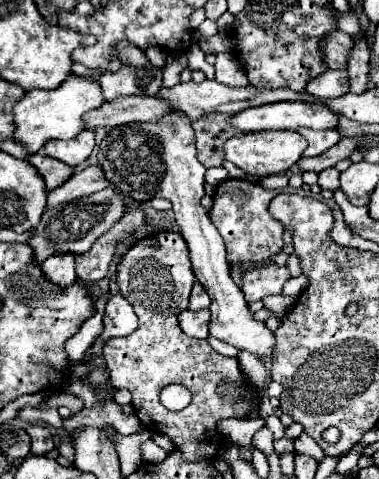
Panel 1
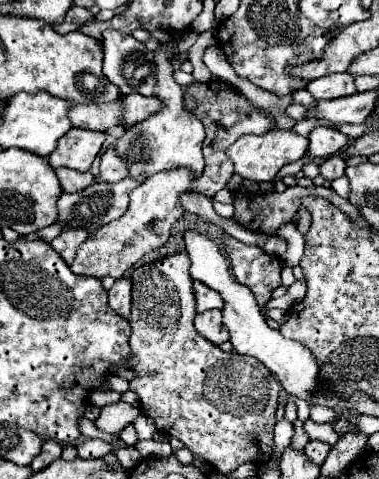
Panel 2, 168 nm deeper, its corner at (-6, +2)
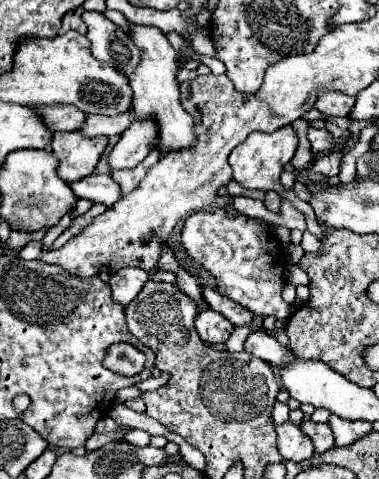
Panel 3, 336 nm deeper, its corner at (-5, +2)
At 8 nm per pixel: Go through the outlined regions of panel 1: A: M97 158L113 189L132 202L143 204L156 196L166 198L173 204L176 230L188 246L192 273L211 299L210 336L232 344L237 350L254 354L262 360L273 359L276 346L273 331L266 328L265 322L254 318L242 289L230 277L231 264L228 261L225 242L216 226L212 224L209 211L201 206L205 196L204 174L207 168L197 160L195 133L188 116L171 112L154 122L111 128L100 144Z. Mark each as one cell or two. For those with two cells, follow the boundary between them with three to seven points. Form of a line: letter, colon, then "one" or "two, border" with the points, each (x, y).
A: one

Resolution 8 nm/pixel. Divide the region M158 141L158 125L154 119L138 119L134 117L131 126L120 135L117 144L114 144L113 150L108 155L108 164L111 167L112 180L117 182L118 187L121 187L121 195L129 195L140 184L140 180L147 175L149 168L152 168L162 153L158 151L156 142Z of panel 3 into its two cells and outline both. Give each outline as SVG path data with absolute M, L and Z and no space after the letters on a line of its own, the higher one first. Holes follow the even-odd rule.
M134 117L131 126L120 135L119 141L108 155L111 171L135 168L156 146L157 141L158 125L154 119Z
M156 145L135 168L112 171L112 180L117 182L118 187L121 187L122 196L129 195L129 192L137 188L138 184L140 184L140 180L147 175L149 168L152 168L152 166L160 160L161 155L163 154L158 151Z

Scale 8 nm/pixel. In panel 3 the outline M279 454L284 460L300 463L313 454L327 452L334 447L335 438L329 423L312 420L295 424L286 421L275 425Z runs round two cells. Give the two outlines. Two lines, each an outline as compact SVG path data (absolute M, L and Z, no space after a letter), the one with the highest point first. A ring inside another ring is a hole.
M312 420L300 424L301 431L314 444L314 452L323 454L334 447L335 438L329 423L315 423Z
M286 421L275 425L275 431L279 454L284 460L300 463L316 454L313 442L301 431L300 424Z

